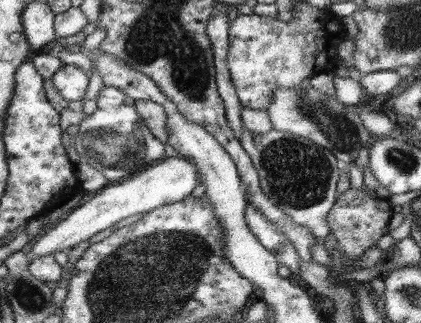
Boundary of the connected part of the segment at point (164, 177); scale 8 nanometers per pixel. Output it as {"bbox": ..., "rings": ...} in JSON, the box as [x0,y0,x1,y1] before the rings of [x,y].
{"bbox":[27,155,201,261],"rings":[[[180,155],[154,161],[129,178],[110,182],[106,188],[92,195],[90,201],[74,208],[66,218],[56,222],[46,232],[40,234],[32,243],[27,259],[32,261],[34,257],[53,255],[56,251],[66,251],[66,249],[71,250],[82,241],[89,240],[130,215],[145,214],[163,205],[183,201],[192,194],[199,183],[201,183],[200,173],[196,171],[196,165]]]}

